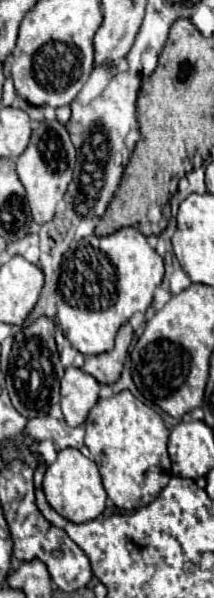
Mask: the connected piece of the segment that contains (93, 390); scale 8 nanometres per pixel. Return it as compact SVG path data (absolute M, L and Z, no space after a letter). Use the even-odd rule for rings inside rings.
M66 368L62 378L62 412L68 426L84 424L88 412L98 402L100 384L80 368Z

